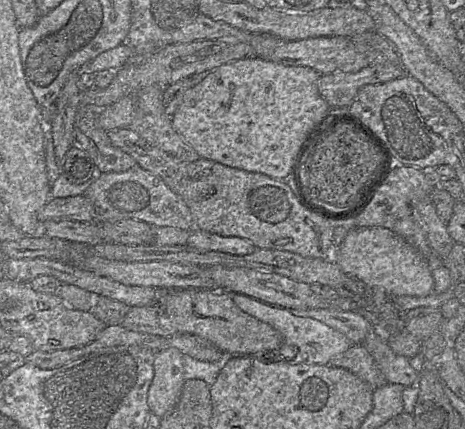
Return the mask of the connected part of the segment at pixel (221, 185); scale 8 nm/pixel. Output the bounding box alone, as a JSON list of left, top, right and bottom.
[108,128,333,258]

